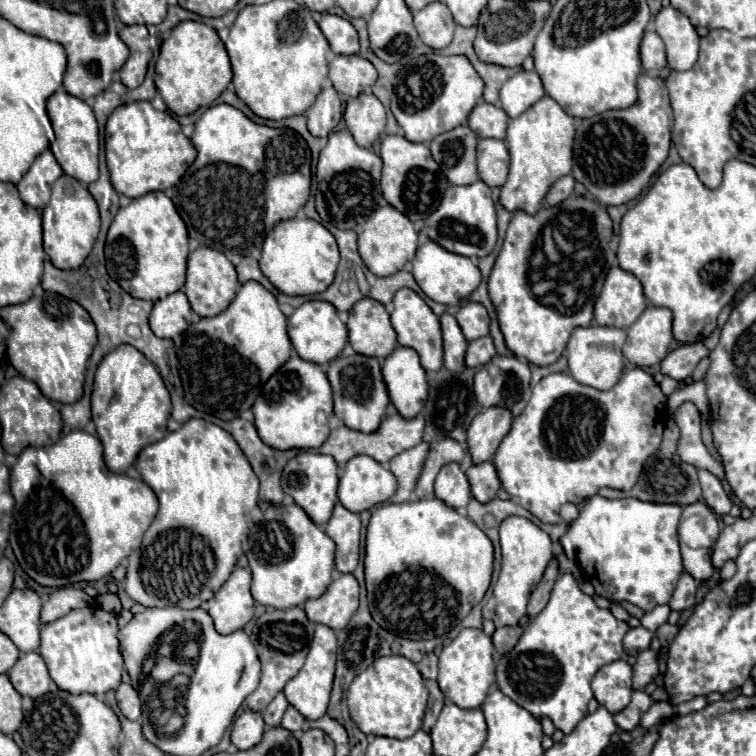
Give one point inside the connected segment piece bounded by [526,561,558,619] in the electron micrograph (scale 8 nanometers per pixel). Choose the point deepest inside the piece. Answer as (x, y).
(539, 598)

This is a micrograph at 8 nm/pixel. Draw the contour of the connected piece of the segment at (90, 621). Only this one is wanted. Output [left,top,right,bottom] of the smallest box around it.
[40,607,124,695]

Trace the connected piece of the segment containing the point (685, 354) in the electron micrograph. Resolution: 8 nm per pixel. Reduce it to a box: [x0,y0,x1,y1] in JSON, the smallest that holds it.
[660,343,708,379]

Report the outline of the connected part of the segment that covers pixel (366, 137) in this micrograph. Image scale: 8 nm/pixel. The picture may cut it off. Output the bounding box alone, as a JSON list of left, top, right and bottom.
[344,93,386,149]

